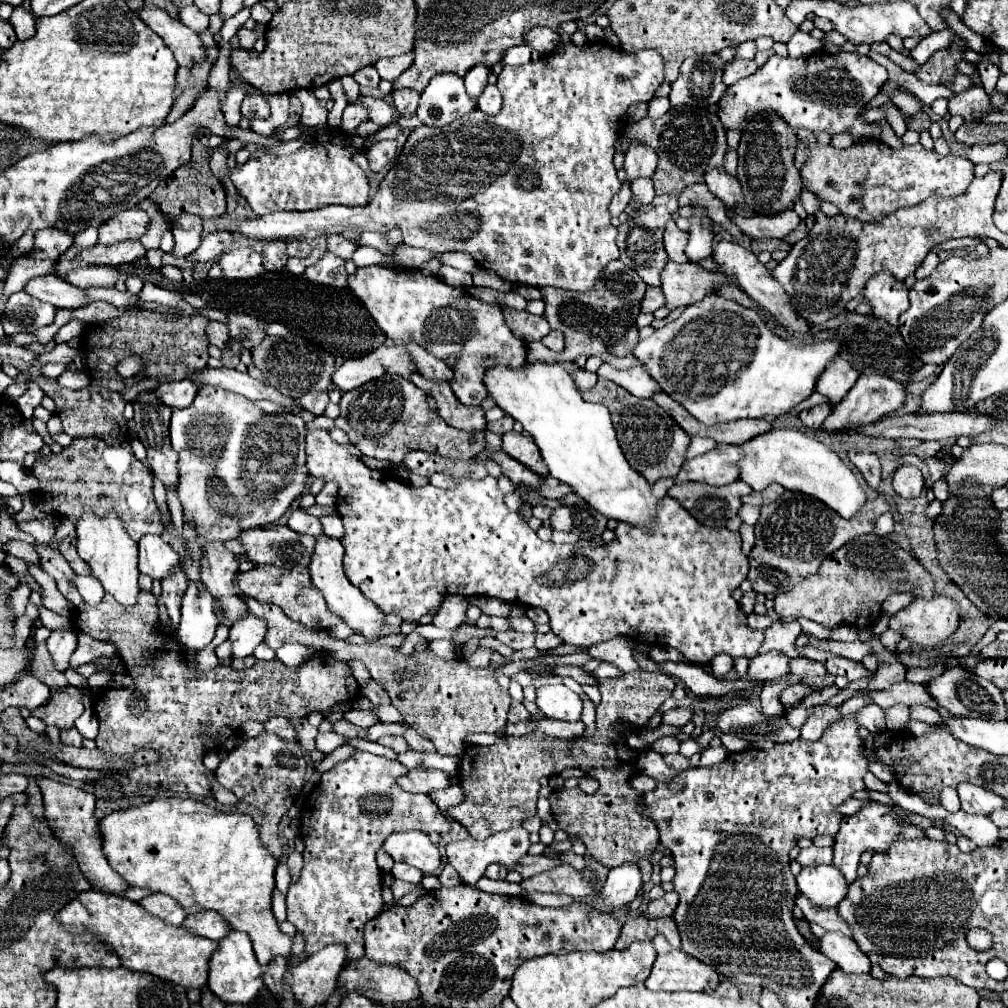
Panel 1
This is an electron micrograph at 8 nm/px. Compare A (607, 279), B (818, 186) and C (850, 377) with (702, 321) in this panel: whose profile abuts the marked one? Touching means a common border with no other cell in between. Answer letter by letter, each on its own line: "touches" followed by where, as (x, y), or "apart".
A: touches (635, 355)
B: apart
C: touches (824, 370)

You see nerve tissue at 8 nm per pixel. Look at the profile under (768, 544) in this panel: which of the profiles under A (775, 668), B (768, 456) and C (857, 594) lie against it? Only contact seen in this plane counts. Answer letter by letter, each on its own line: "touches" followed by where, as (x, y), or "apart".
A: apart
B: touches (826, 504)
C: touches (823, 560)

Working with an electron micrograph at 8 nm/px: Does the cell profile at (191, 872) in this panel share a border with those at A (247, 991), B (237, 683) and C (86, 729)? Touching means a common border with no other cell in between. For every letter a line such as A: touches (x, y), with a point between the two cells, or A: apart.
A: touches (251, 944)
B: touches (185, 795)
C: apart

